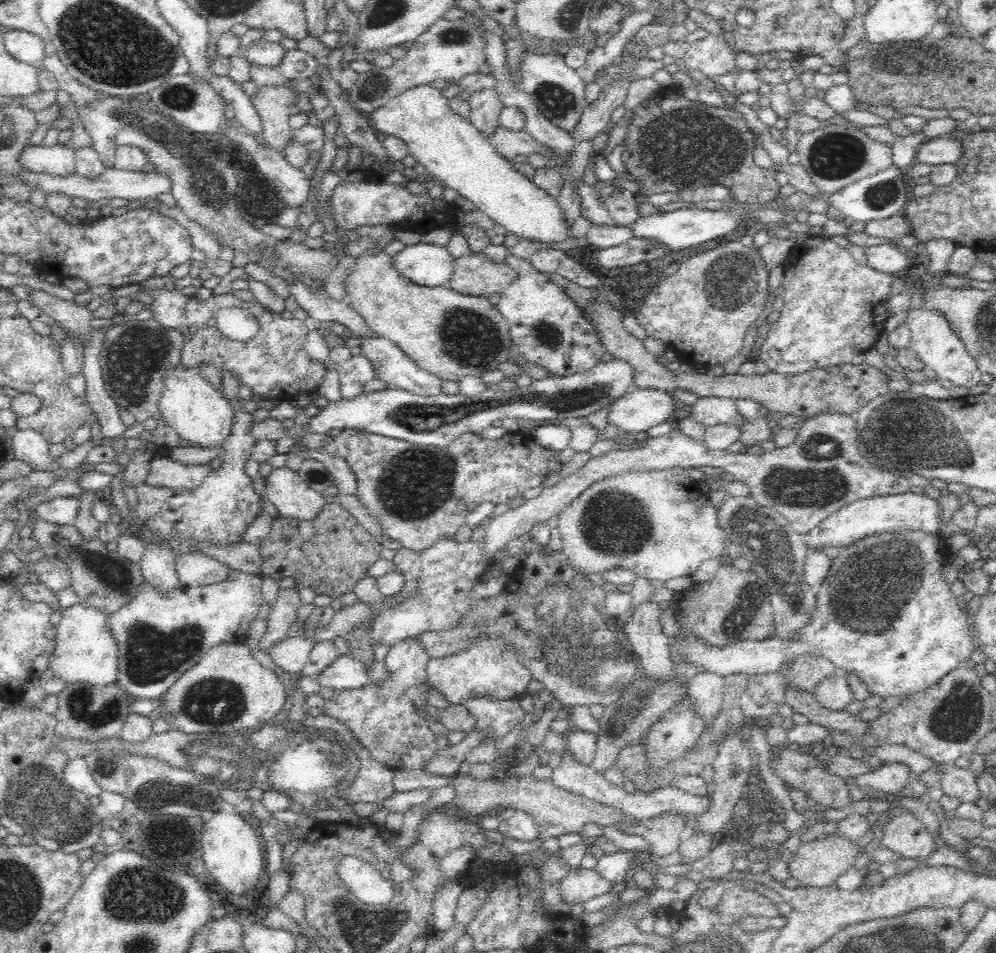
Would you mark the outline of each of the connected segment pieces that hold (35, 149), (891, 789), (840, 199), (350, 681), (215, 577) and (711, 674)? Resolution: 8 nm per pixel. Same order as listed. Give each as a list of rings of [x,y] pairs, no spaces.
[[[24,146],[16,158],[18,165],[31,172],[48,172],[55,176],[66,176],[75,171],[74,148],[66,146]]]
[[[888,763],[880,766],[870,774],[864,774],[856,779],[856,783],[862,788],[873,788],[874,790],[887,794],[896,794],[908,784],[910,768],[901,763]]]
[[[892,163],[888,168],[876,172],[875,175],[854,181],[842,190],[831,194],[828,202],[842,213],[845,222],[852,224],[865,222],[868,224],[872,220],[883,220],[901,214],[913,199],[911,187],[909,174]]]
[[[348,653],[336,657],[336,660],[321,672],[317,682],[322,687],[326,686],[326,688],[339,691],[358,688],[368,679],[366,663]]]
[[[196,552],[178,553],[175,566],[179,583],[186,586],[216,584],[230,572],[220,562]]]
[[[700,671],[688,682],[688,696],[707,722],[718,716],[725,691],[725,677],[714,671]]]

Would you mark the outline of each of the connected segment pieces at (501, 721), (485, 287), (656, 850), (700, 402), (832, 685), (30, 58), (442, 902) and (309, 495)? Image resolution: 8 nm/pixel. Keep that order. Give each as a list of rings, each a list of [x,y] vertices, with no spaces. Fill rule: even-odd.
[[[478,698],[468,700],[465,706],[476,718],[477,725],[474,729],[488,729],[490,738],[495,741],[506,736],[523,720],[525,712],[517,701],[517,698],[502,701]]]
[[[480,251],[455,259],[450,288],[472,296],[501,293],[518,278],[518,271],[502,261],[488,260]]]
[[[656,818],[656,824],[648,832],[638,832],[642,840],[649,842],[650,854],[665,856],[676,851],[682,838],[679,836],[681,824],[675,818]]]
[[[716,395],[698,396],[690,405],[689,417],[703,425],[735,421],[735,399]]]
[[[840,670],[825,676],[815,686],[812,694],[821,706],[833,712],[848,710],[848,706],[856,700],[848,682],[848,674]]]
[[[2,29],[1,44],[14,60],[40,67],[44,52],[44,43],[38,35],[20,29]]]
[[[450,882],[446,884],[440,894],[436,896],[434,904],[433,930],[448,932],[455,924],[456,901],[459,900],[460,893],[465,889],[460,883]]]
[[[286,467],[273,469],[265,477],[263,495],[278,508],[280,517],[311,521],[326,504],[320,491],[310,488],[297,472]]]

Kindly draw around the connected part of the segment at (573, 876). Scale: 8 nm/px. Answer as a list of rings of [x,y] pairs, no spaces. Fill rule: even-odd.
[[[570,869],[559,882],[562,897],[570,904],[582,903],[612,890],[612,881],[596,869]]]

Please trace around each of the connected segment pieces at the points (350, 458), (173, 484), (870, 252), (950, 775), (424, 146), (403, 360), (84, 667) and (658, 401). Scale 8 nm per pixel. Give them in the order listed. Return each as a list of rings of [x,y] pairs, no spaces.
[[[342,430],[338,436],[332,438],[332,441],[333,451],[345,460],[345,463],[349,465],[352,472],[355,474],[355,479],[357,482],[355,497],[357,498],[358,502],[362,504],[362,508],[368,512],[368,516],[373,516],[376,518],[376,520],[378,520],[380,526],[382,527],[383,534],[386,537],[390,537],[392,540],[394,540],[394,542],[398,542],[398,544],[402,544],[403,546],[412,549],[427,547],[438,537],[456,536],[456,534],[458,534],[458,530],[460,530],[462,526],[465,526],[465,521],[467,520],[468,514],[472,514],[472,512],[476,510],[476,506],[478,506],[481,502],[492,501],[496,504],[500,504],[500,502],[508,503],[510,500],[512,500],[512,498],[522,496],[522,494],[526,494],[526,492],[528,492],[528,490],[531,488],[536,488],[536,486],[543,483],[542,480],[544,480],[544,474],[548,474],[548,472],[550,472],[548,461],[551,459],[556,460],[557,456],[557,452],[538,446],[528,432],[508,432],[497,439],[488,438],[480,434],[474,434],[473,432],[467,432],[457,436],[449,445],[444,447],[421,445],[418,443],[412,443],[412,441],[388,438],[387,436],[375,435],[362,430]]]
[[[156,446],[155,454],[147,460],[145,483],[154,488],[192,491],[202,484],[212,471],[210,463],[184,463],[174,457],[170,448]]]
[[[890,244],[870,246],[865,248],[865,254],[870,268],[895,277],[913,266],[907,255]]]
[[[932,761],[931,768],[940,774],[938,785],[944,794],[960,802],[976,802],[979,799],[975,783],[976,775],[968,767],[959,767],[944,761]]]
[[[430,85],[416,86],[394,96],[386,105],[370,110],[366,118],[374,134],[400,138],[408,148],[412,164],[421,164],[426,172],[456,190],[475,204],[475,208],[518,238],[534,238],[542,244],[562,242],[569,232],[562,225],[555,197],[536,188],[530,179],[514,170],[513,163],[502,159],[488,145],[484,134],[448,109],[448,100]]]
[[[374,336],[370,340],[362,340],[361,348],[361,353],[370,357],[379,366],[379,379],[384,380],[388,387],[407,390],[420,396],[438,396],[439,394],[444,394],[444,386],[442,386],[444,379],[419,368],[393,342]]]
[[[79,603],[62,610],[61,613],[62,620],[56,628],[55,650],[50,654],[48,671],[62,677],[66,683],[117,681],[116,643],[110,637],[105,614]]]
[[[634,387],[624,396],[616,397],[608,405],[606,410],[606,424],[609,428],[615,428],[624,433],[638,434],[646,433],[646,431],[660,422],[664,422],[669,415],[675,410],[674,397],[670,392],[661,391],[658,389],[647,388],[641,389]]]

